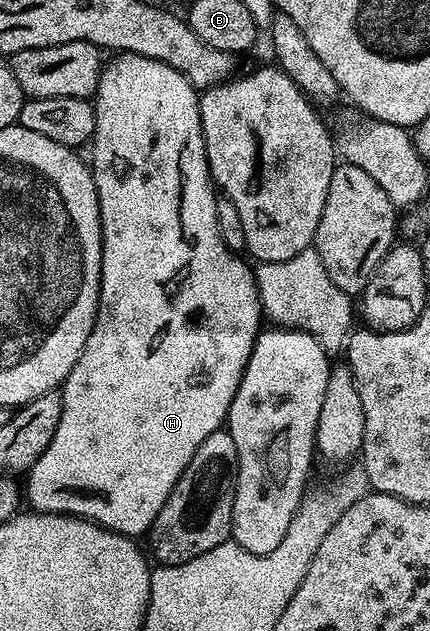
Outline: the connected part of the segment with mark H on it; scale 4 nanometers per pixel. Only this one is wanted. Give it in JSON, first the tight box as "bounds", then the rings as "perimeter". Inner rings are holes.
{"bounds":[24,51,264,539],"perimeter":[[[129,51],[119,52],[115,57],[118,58],[111,65],[109,62],[103,68],[102,77],[98,81],[98,92],[92,98],[94,114],[96,115],[96,127],[94,128],[94,136],[92,138],[94,147],[92,172],[94,175],[94,186],[98,192],[98,214],[102,220],[102,282],[98,284],[98,313],[94,317],[94,326],[88,335],[88,343],[84,343],[84,351],[80,351],[80,359],[76,359],[72,371],[67,375],[64,384],[61,386],[62,414],[60,415],[60,427],[56,427],[56,435],[52,439],[52,443],[48,443],[44,455],[40,455],[40,459],[36,459],[36,463],[25,474],[24,501],[31,510],[39,513],[67,513],[70,517],[82,517],[85,521],[93,521],[94,524],[101,525],[104,529],[110,529],[114,533],[119,533],[131,539],[138,539],[141,538],[141,533],[142,536],[149,534],[151,523],[156,519],[156,515],[160,515],[160,507],[164,507],[168,495],[172,495],[172,487],[176,487],[180,475],[184,475],[184,467],[188,467],[188,463],[192,463],[192,455],[196,455],[196,447],[200,447],[200,443],[204,443],[204,439],[208,439],[208,435],[219,432],[223,428],[224,422],[229,418],[232,399],[240,387],[240,379],[244,375],[244,367],[252,355],[252,347],[256,343],[260,330],[263,328],[264,314],[262,311],[262,300],[258,297],[258,285],[254,282],[254,269],[251,266],[246,266],[241,261],[240,258],[242,257],[237,252],[230,251],[228,246],[225,245],[224,239],[221,238],[220,229],[217,227],[216,203],[218,197],[216,196],[216,186],[210,180],[210,168],[206,159],[204,135],[200,127],[199,90],[195,89],[192,83],[188,83],[188,79],[184,79],[184,75],[180,75],[180,71],[168,67],[162,61],[141,57],[139,53]]]}

